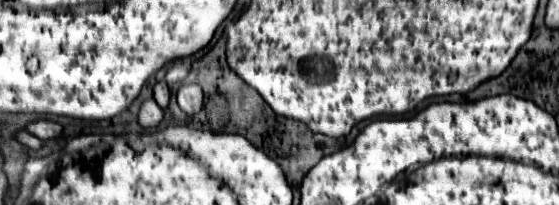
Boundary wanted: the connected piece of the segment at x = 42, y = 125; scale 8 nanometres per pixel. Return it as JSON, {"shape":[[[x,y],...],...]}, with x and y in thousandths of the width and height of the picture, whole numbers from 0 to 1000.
{"shape":[[[64,585],[64,595],[54,595],[47,615],[47,634],[72,683],[86,683],[86,673],[104,663],[111,644],[111,615],[100,595],[89,595],[89,585]]]}

